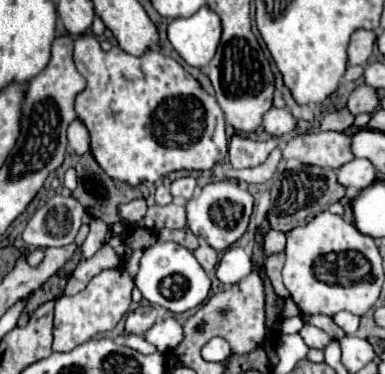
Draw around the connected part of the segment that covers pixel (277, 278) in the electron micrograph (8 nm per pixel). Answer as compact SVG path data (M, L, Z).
M279 251L279 253L273 253L265 259L265 271L267 271L267 277L271 279L271 285L275 289L275 293L283 299L289 297L289 291L285 289L283 281L281 281L281 269L283 269L283 263L285 263L285 253Z

